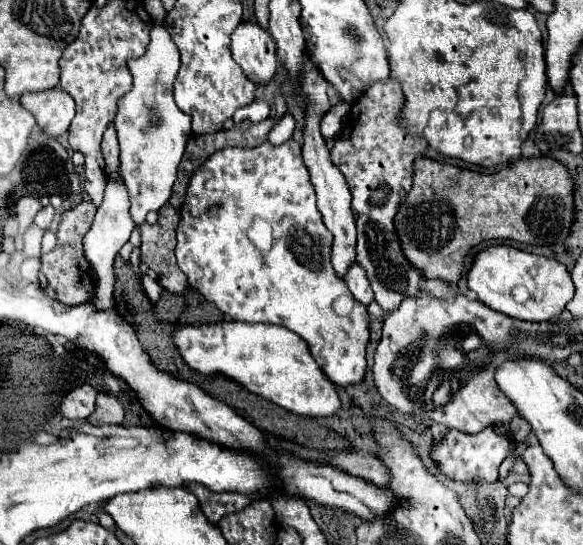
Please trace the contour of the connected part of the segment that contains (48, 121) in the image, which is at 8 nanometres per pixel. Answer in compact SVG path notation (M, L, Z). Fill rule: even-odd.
M60 87L40 93L24 93L20 97L20 103L52 137L64 135L74 119L74 99L66 95L66 91L62 91Z

